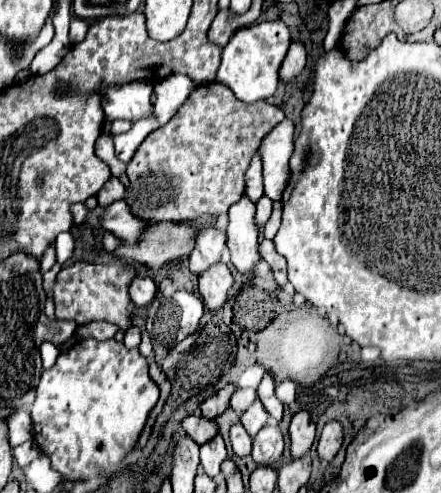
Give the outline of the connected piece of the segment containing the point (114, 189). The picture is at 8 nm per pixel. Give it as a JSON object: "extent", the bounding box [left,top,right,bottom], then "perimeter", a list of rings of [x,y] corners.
{"extent":[97,176,125,206],"perimeter":[[[111,176],[107,180],[107,184],[97,192],[97,202],[99,202],[99,206],[109,206],[111,202],[121,200],[123,194],[125,194],[125,186],[119,182],[119,178]]]}

